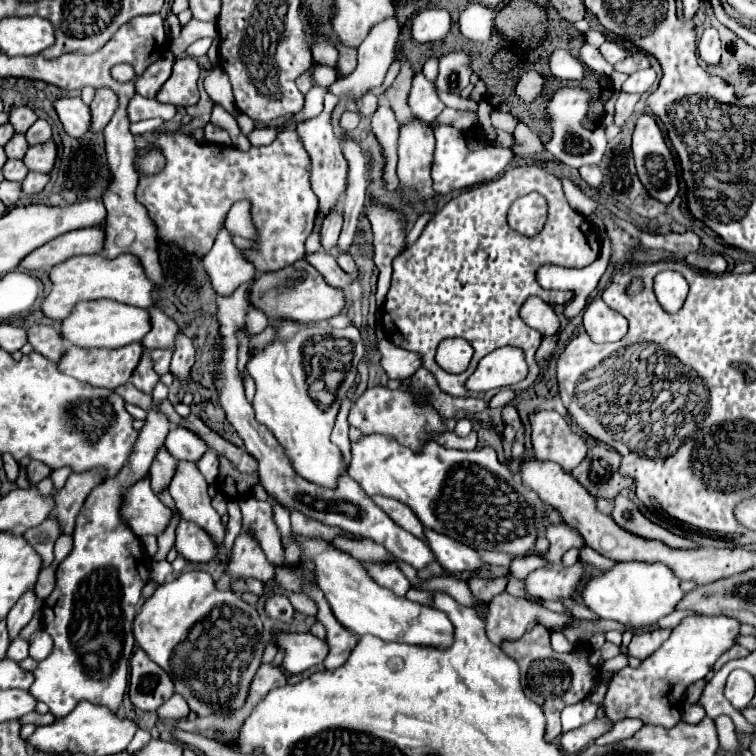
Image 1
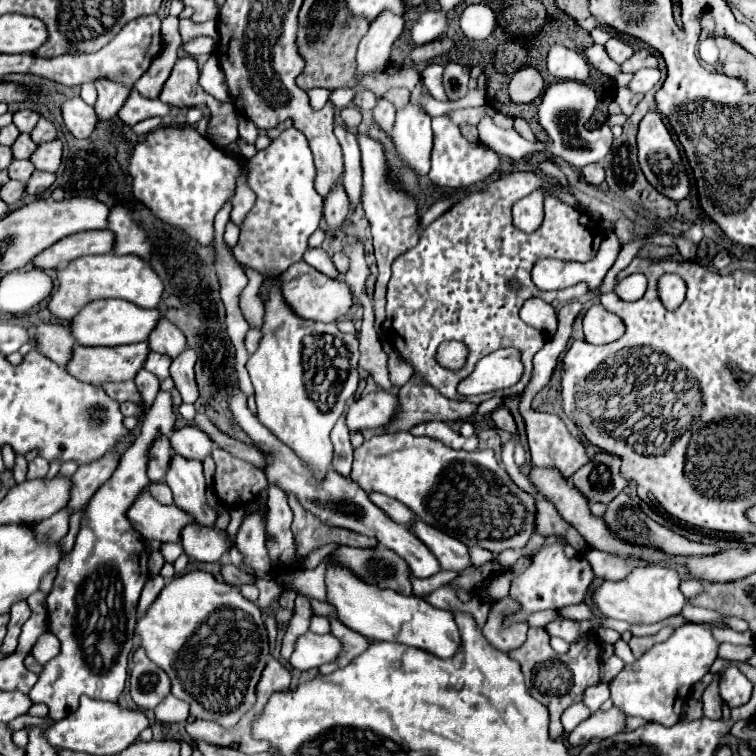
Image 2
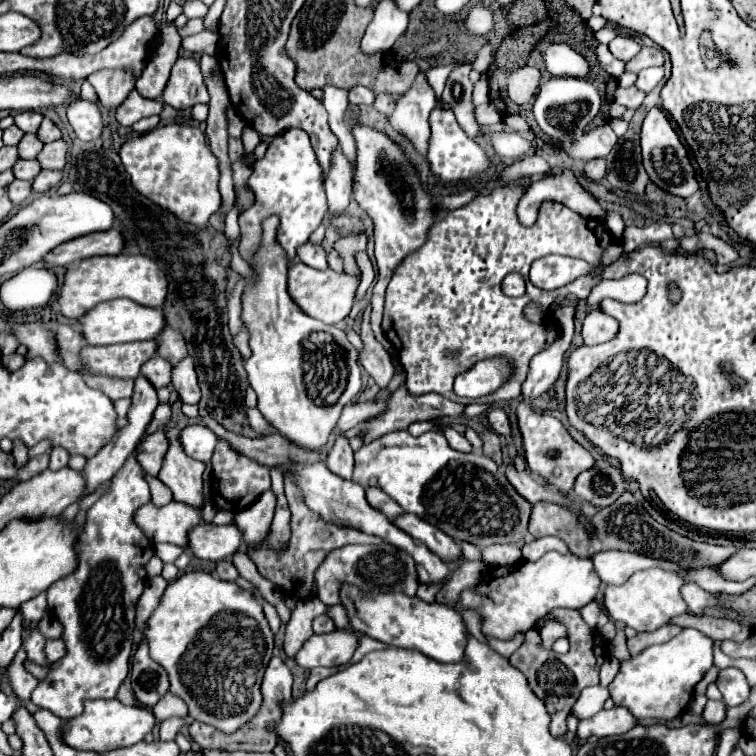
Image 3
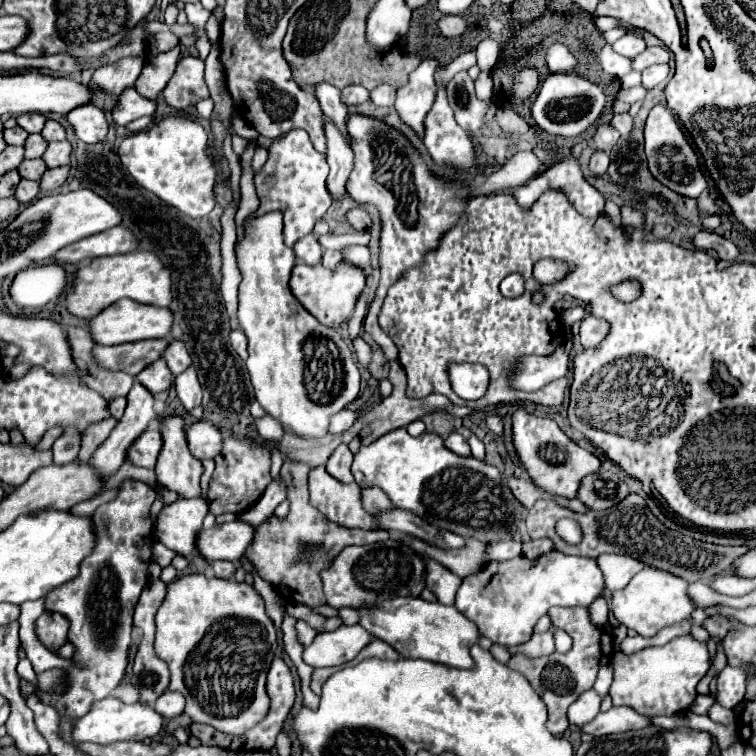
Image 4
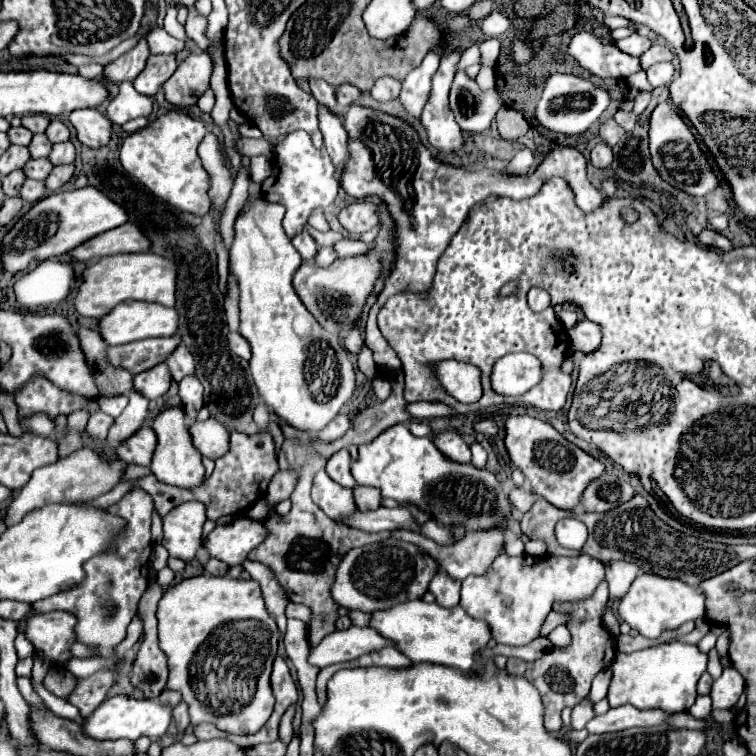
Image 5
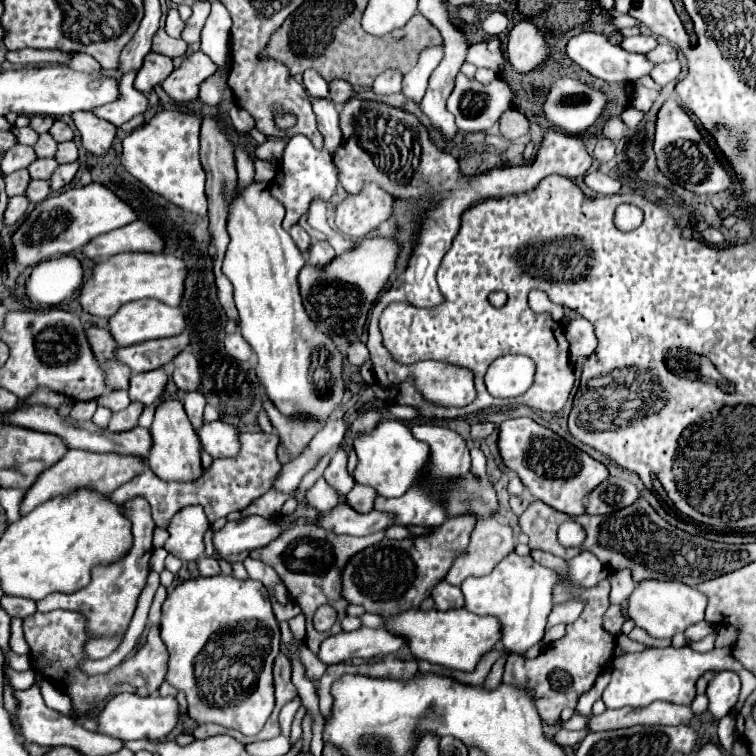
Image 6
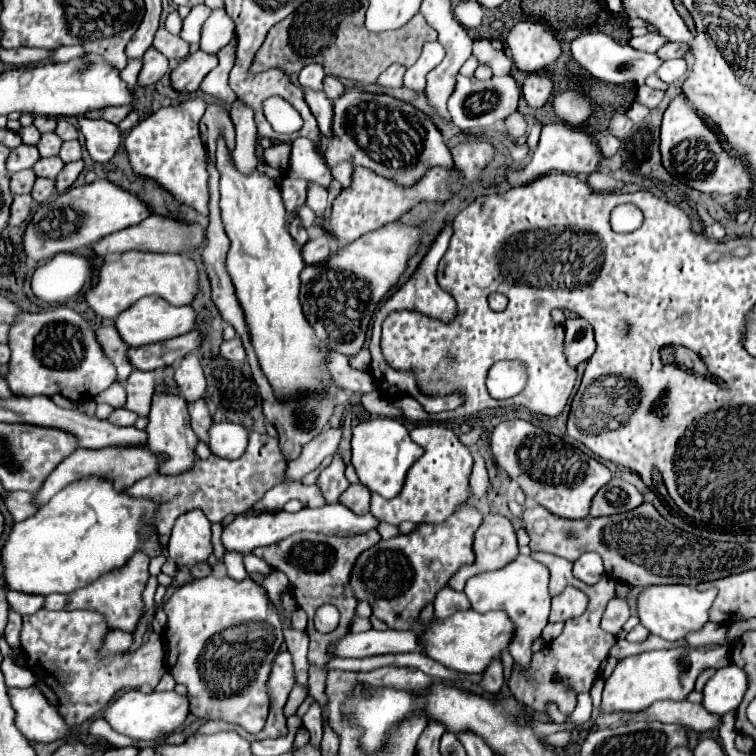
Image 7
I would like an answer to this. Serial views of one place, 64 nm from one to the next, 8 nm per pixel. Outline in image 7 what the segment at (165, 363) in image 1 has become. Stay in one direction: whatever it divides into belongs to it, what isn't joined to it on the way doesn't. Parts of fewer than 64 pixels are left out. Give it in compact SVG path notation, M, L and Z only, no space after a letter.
M134 370L126 380L126 392L128 392L126 408L132 408L140 416L146 416L150 412L152 396L156 392L156 372Z

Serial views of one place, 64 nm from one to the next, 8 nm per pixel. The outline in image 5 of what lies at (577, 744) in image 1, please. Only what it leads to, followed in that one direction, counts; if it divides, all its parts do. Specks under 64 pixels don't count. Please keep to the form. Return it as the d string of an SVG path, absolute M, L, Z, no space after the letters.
M618 706L610 708L606 714L592 718L586 724L586 730L590 734L606 734L606 732L620 732L628 728L644 728L644 726L656 726L664 724L668 718L666 712L660 710L638 710L632 706Z

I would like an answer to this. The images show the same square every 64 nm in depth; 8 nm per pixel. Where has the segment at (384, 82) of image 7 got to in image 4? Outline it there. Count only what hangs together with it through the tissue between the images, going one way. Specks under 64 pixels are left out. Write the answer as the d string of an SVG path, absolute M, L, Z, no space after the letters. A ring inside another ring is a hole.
M348 86L342 90L342 96L348 106L356 106L356 104L364 104L370 100L370 90L362 86ZM378 86L376 90L372 90L372 102L376 106L384 106L384 108L392 108L396 98L396 90L392 86Z

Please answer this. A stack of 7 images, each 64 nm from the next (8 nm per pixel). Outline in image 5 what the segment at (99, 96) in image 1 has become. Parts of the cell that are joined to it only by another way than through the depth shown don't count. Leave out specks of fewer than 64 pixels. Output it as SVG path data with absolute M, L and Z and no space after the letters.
M142 38L132 50L128 50L126 54L122 54L120 58L116 58L112 64L104 66L104 80L112 82L112 84L122 84L122 82L134 82L136 76L142 72L146 60L148 60L150 52L148 52L148 44Z

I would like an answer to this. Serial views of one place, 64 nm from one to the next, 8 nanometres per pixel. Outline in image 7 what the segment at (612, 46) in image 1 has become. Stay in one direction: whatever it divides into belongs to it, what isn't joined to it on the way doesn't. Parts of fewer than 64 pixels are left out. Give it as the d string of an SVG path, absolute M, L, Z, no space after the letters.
M648 32L644 36L638 36L638 38L630 38L628 40L628 46L636 48L636 50L642 50L642 52L656 52L660 46L664 46L668 40L664 40L662 36L658 36L658 32Z

